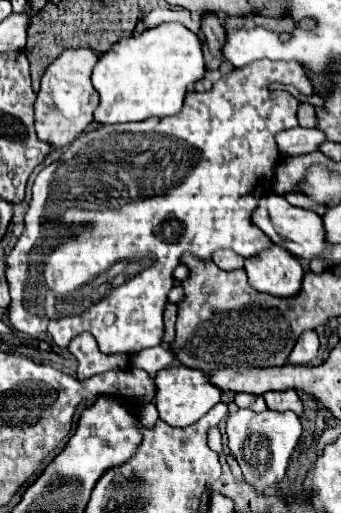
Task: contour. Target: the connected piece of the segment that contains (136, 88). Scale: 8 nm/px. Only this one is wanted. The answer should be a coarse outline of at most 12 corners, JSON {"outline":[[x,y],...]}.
{"outline":[[182,23],[100,55],[94,123],[174,115],[204,73]]}

